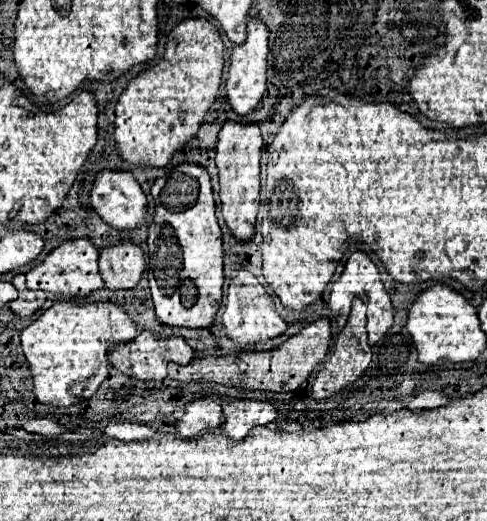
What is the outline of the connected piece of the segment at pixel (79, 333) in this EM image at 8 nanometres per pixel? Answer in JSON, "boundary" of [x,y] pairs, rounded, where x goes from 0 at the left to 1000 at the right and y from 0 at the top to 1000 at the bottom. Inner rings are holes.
{"boundary":[[[129,578],[109,582],[76,616],[68,616],[43,639],[43,666],[47,666],[47,681],[51,681],[64,720],[68,720],[68,735],[72,735],[68,754],[72,754],[76,774],[142,781],[150,774],[183,770],[199,754],[207,735],[220,727],[220,712],[224,712],[220,678],[224,678],[228,662],[240,662],[253,655],[273,655],[273,647],[281,647],[281,628],[265,612],[265,605],[248,593],[248,585],[240,585],[240,582],[228,582],[228,578],[175,582],[175,585],[129,582]]]}

